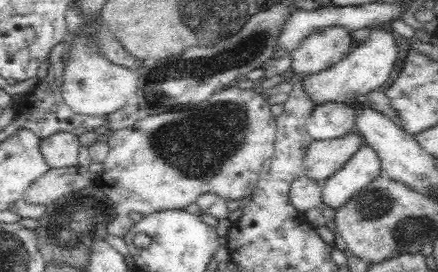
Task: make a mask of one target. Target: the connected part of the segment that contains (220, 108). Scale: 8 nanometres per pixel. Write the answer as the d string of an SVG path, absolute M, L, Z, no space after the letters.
M230 87L230 89L222 89L212 94L212 97L204 103L196 107L190 107L182 111L172 111L172 113L164 113L160 115L153 115L145 117L144 119L135 121L131 126L126 129L117 130L117 134L110 136L107 144L109 145L109 154L104 160L103 174L101 175L104 181L105 192L114 202L115 218L112 223L107 227L109 234L122 238L122 235L130 229L133 222L129 219L130 213L140 213L142 216L148 215L153 211L160 211L166 209L184 208L190 203L194 203L194 199L201 193L208 193L219 195L226 201L238 201L242 197L248 196L253 190L257 188L259 180L259 173L261 165L274 153L274 139L277 130L277 117L271 111L272 105L266 100L266 97L261 93L257 93L254 89L242 90L239 87Z

